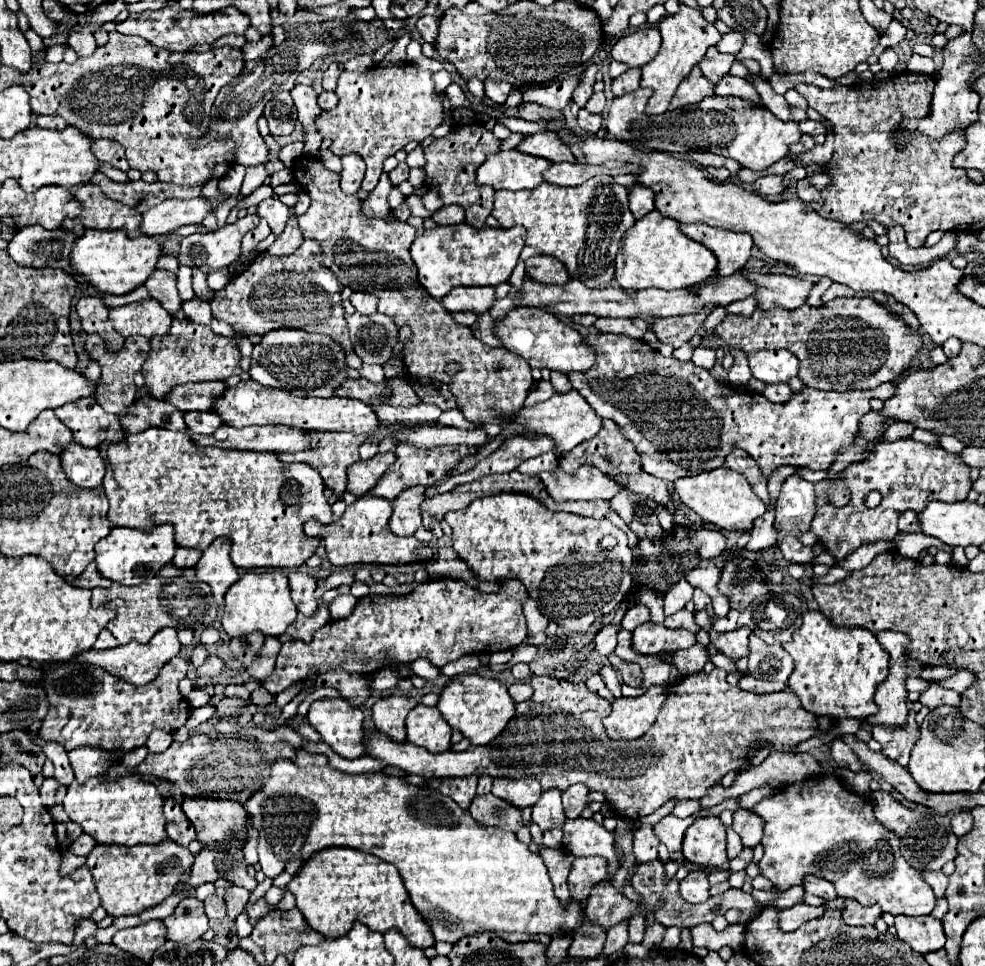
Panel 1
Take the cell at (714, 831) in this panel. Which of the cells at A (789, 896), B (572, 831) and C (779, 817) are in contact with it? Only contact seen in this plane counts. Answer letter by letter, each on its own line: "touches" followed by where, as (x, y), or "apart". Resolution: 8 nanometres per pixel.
A: apart
B: apart
C: apart

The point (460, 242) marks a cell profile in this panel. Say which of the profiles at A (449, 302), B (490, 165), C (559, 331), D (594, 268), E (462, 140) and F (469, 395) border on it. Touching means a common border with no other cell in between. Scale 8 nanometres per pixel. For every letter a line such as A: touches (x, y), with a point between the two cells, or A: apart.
A: touches (467, 286)
B: apart
C: apart
D: touches (520, 226)
E: touches (474, 225)
F: touches (417, 272)

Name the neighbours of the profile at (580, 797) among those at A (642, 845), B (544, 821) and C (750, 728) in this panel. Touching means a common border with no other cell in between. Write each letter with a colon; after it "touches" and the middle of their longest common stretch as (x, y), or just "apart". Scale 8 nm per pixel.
A: apart
B: touches (562, 805)
C: touches (576, 783)

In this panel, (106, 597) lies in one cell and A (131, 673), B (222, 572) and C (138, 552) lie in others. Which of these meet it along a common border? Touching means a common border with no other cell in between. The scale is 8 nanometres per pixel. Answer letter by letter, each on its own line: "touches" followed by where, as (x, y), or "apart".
A: touches (151, 636)
B: touches (210, 590)
C: touches (133, 584)

